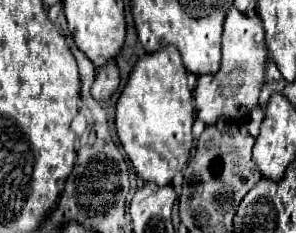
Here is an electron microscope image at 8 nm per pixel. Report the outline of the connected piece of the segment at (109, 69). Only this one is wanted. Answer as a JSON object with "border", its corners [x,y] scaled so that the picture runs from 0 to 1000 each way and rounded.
{"border":[[[365,266],[338,292],[324,292],[324,335],[311,352],[304,395],[311,395],[318,429],[351,429],[351,421],[372,421],[392,395],[399,361],[405,361],[399,292],[392,292],[385,266]]]}

